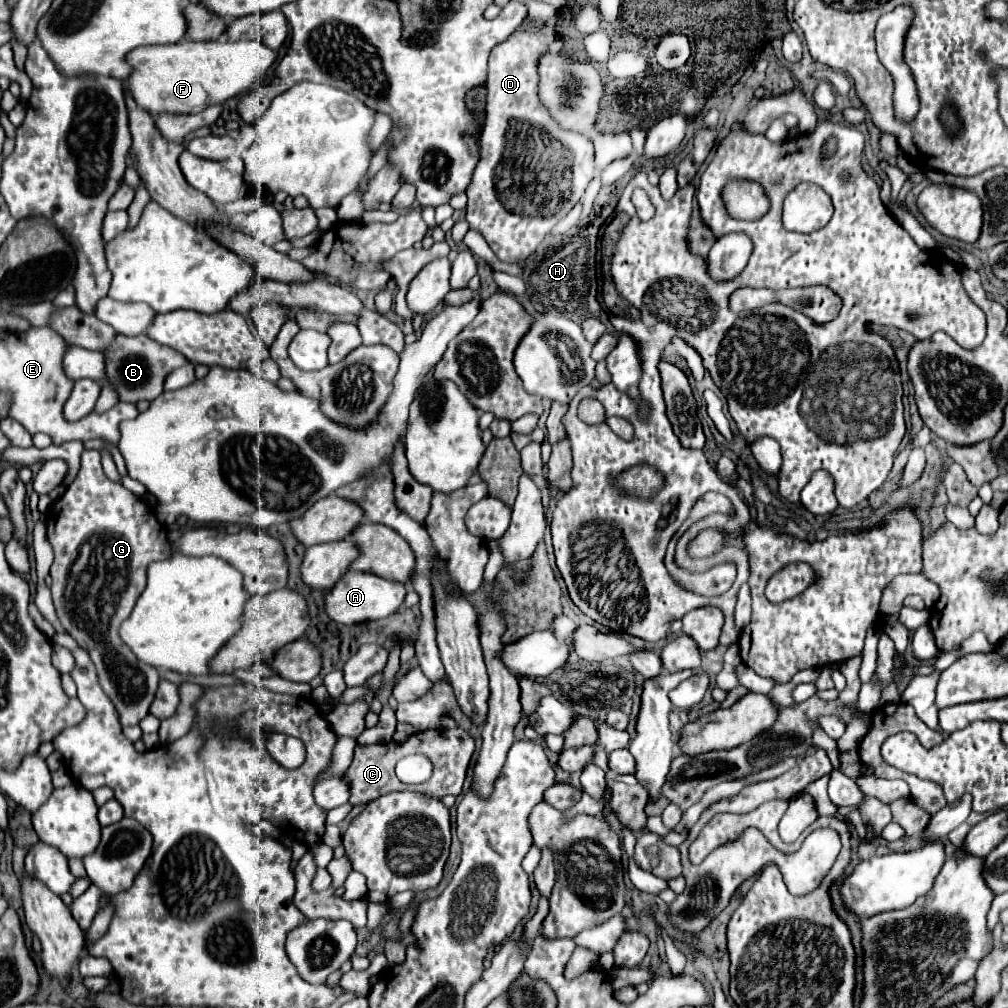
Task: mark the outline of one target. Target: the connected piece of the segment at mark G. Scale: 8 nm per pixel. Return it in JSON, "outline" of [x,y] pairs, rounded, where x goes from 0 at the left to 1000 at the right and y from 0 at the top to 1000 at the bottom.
{"outline":[[[84,446],[80,452],[80,466],[74,476],[66,482],[64,490],[53,498],[45,508],[47,512],[47,532],[55,546],[55,558],[51,562],[51,589],[61,621],[84,643],[96,663],[98,679],[104,688],[114,698],[120,718],[134,720],[148,708],[148,700],[154,692],[156,679],[160,675],[158,665],[138,657],[132,647],[118,633],[118,619],[130,609],[134,595],[140,591],[146,575],[146,562],[154,556],[164,556],[170,552],[170,542],[166,538],[166,524],[158,520],[152,504],[124,482],[110,478],[98,458],[98,446]]]}

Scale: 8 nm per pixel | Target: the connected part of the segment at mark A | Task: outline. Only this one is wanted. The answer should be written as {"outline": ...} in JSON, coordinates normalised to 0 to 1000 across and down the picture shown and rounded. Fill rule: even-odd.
{"outline":[[[342,567],[334,579],[322,589],[322,607],[328,615],[336,619],[354,619],[364,615],[378,615],[396,605],[402,595],[402,581],[396,577],[388,577],[364,567]]]}

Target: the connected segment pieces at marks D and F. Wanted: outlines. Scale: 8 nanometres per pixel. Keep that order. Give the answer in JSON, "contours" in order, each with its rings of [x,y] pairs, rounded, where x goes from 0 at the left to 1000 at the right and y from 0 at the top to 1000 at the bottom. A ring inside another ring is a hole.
{"contours":[[[[523,18],[523,22],[529,26],[527,30],[505,36],[485,54],[483,117],[477,131],[477,159],[463,187],[465,200],[461,216],[465,224],[483,238],[497,260],[515,260],[527,254],[545,228],[578,196],[584,181],[590,177],[590,165],[586,163],[590,159],[588,143],[580,135],[557,127],[547,117],[543,105],[535,99],[533,60],[551,38],[535,32],[539,24],[529,22],[527,18]]],[[[182,40],[164,46],[140,46],[126,54],[130,63],[130,75],[126,87],[134,97],[134,103],[146,109],[150,115],[166,113],[193,113],[207,103],[221,103],[223,99],[247,91],[255,79],[273,62],[275,54],[253,40],[211,40],[189,42]]]]}

